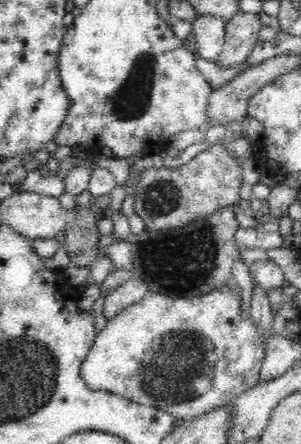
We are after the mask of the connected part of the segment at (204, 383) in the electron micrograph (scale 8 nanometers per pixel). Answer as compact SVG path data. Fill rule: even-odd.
M233 277L227 279L223 287L201 296L173 297L149 292L108 320L82 363L81 377L91 391L108 391L135 403L162 409L178 421L207 415L259 383L265 357L263 336L250 316L247 320L241 318L240 301L241 290Z

